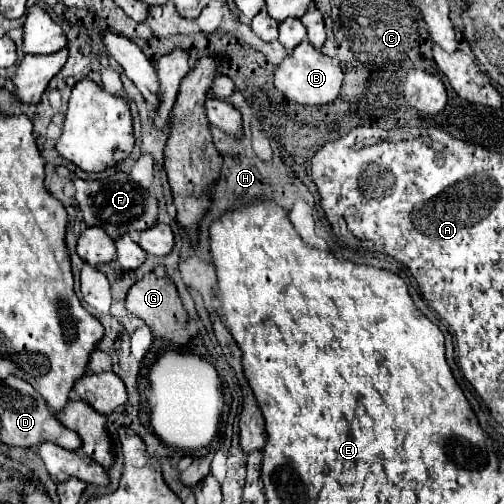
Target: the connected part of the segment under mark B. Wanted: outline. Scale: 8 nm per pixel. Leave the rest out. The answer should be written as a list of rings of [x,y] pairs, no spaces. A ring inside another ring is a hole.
[[[303,40],[295,50],[283,58],[283,62],[275,68],[275,88],[285,94],[289,100],[295,100],[303,106],[321,106],[333,102],[339,96],[343,82],[343,72],[333,58],[321,54],[311,46],[311,42]]]

